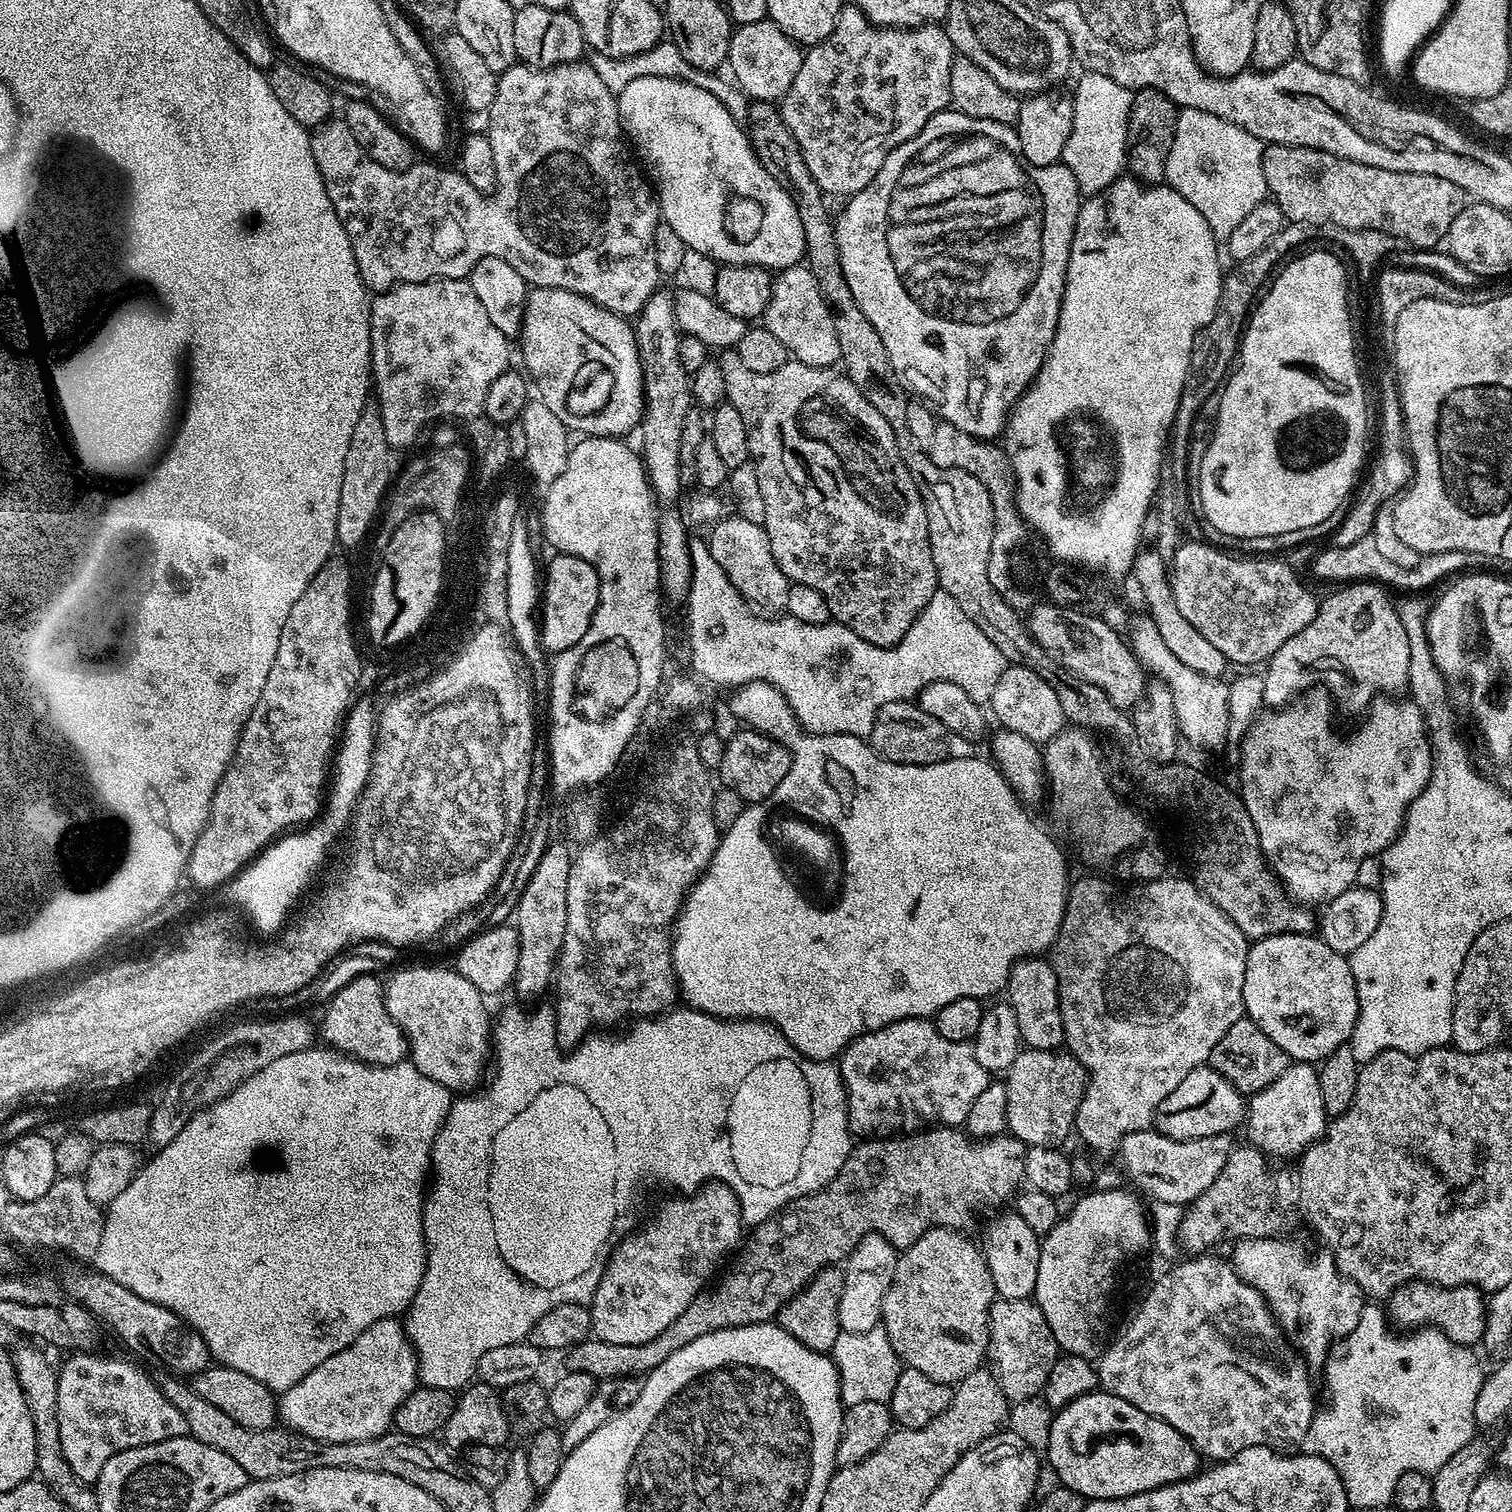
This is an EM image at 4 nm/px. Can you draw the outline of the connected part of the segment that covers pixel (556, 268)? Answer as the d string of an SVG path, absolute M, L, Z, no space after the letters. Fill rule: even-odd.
M517 62L512 67L507 68L505 72L499 73L496 81L496 97L486 113L486 119L489 120L486 134L490 138L490 146L494 146L494 162L496 163L496 187L491 195L479 192L474 186L470 186L470 182L464 177L464 173L455 167L452 167L453 169L439 168L436 164L417 162L405 172L386 170L386 166L382 166L369 158L364 147L354 138L354 134L350 134L350 130L344 124L343 119L332 118L327 124L321 124L310 136L314 162L324 179L326 194L330 198L346 234L352 239L354 262L358 262L358 270L365 289L379 294L396 287L398 284L421 284L427 280L439 279L462 280L471 277L474 266L478 266L478 262L482 258L493 256L494 258L502 258L502 262L507 262L509 266L514 266L514 270L518 270L518 274L522 274L522 278L532 288L570 290L619 316L625 318L639 316L652 293L657 291L659 284L656 283L661 283L662 280L658 270L658 262L654 262L654 234L662 222L662 217L657 197L654 195L653 185L649 181L648 184L644 181L644 176L640 173L641 165L639 163L636 165L632 161L631 154L628 153L629 145L626 143L625 133L620 126L620 111L616 108L616 102L617 97L610 89L606 88L605 83L598 78L598 74L588 62L559 64L553 68L531 68L526 63ZM530 168L532 168L532 190L520 188L520 194L532 192L532 200L526 200L528 206L532 202L532 226L530 226L528 218L524 218L522 220L524 226L522 226L522 230L518 230L518 220L514 220L514 210L512 210L514 208L514 194L518 188L518 180L526 178L524 174Z

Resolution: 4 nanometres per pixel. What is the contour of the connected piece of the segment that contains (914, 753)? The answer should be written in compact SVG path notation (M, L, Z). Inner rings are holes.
M895 700L882 706L866 740L881 760L889 760L895 764L926 766L938 764L948 756L949 735L942 722L938 722L938 718L930 718L930 714L926 714L926 710L922 710L919 703Z

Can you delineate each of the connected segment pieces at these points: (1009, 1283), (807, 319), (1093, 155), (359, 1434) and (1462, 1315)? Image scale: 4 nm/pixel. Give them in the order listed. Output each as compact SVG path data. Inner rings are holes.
M1015 1210L996 1216L984 1228L982 1251L992 1275L996 1295L1002 1300L1026 1300L1036 1291L1042 1240Z
M806 266L781 268L775 273L770 302L768 303L768 309L764 311L762 324L763 327L770 330L770 334L775 334L788 347L789 353L801 364L814 366L815 368L831 369L841 363L838 330L834 330L834 318L826 306L824 295L814 278L814 274Z
M1084 72L1072 96L1074 126L1066 138L1062 162L1074 174L1081 197L1096 196L1120 179L1128 155L1128 115L1132 109L1133 89L1118 86L1106 74Z
M389 1318L374 1322L346 1350L338 1350L334 1358L326 1358L322 1366L310 1370L302 1382L290 1386L290 1390L279 1393L278 1420L289 1433L305 1436L322 1442L362 1442L378 1438L393 1427L398 1406L418 1386L416 1352L408 1341L405 1325L399 1319Z
M1413 1282L1396 1289L1386 1300L1386 1312L1404 1330L1415 1330L1421 1326L1436 1328L1446 1334L1448 1340L1465 1346L1479 1345L1485 1325L1486 1296L1471 1284L1457 1288L1443 1288L1441 1284ZM1388 1304L1388 1306L1387 1306Z

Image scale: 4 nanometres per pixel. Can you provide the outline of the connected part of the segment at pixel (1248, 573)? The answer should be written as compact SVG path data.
M1184 542L1181 544L1177 553L1170 563L1170 587L1174 602L1182 610L1182 618L1186 618L1186 622L1190 622L1190 626L1194 626L1194 630L1198 630L1198 634L1202 634L1202 638L1206 638L1206 642L1214 642L1214 646L1218 646L1218 650L1224 655L1225 661L1236 664L1260 664L1272 659L1278 649L1282 646L1284 640L1288 640L1294 634L1298 634L1298 630L1302 630L1306 626L1310 626L1310 622L1314 622L1318 611L1317 597L1312 597L1312 592L1296 577L1296 572L1288 564L1283 564L1280 558L1257 558L1255 560L1242 560L1234 556L1229 556L1227 552L1221 552L1219 548L1212 547L1207 542L1199 542L1200 544L1189 544Z

